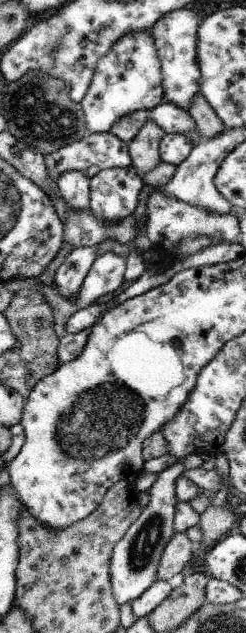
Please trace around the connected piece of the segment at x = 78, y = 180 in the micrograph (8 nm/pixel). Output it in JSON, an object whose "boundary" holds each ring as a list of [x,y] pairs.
{"boundary":[[[67,170],[56,180],[60,196],[75,209],[89,209],[90,207],[90,179],[83,171]]]}

